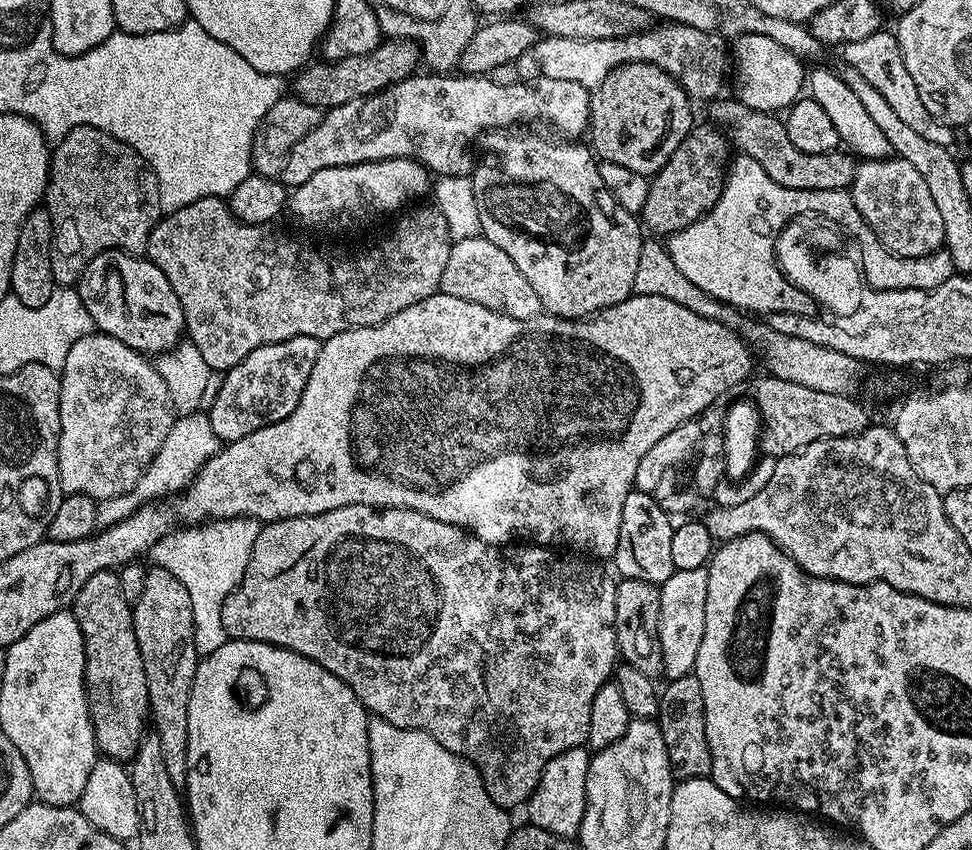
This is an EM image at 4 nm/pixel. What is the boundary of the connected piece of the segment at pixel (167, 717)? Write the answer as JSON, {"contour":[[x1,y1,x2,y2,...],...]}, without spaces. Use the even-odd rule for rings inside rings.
{"contour":[[159,566,148,568,146,586,142,594,132,604,134,636,138,638,138,648,142,650,142,662,146,666,148,686,148,710,154,735,162,746,162,759,166,761,166,771,177,786,188,782,188,735,190,734,190,690,194,686,194,674,198,663,195,644,194,610,191,609,190,594,183,585,183,579,175,576,172,568]]}

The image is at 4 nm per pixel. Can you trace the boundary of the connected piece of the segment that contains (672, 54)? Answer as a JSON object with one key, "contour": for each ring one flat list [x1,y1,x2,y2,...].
{"contour":[[660,22,645,32,635,32,622,38,587,40,544,36,537,39,530,56,531,59,536,59,536,64,540,67,539,75,566,78,566,82,578,82,589,90,596,89,612,68,646,62,670,73,696,102,717,99,723,93,720,91,724,88,724,75,727,72,729,75,730,72,730,48,725,37,710,34,706,30,694,30,694,26,671,22]]}

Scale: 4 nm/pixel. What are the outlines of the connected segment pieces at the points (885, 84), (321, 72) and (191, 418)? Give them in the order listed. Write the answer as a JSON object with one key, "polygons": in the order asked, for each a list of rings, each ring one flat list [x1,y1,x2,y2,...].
{"polygons":[[[881,30,870,34,870,38,862,38,862,42,845,44,842,52,846,60,844,62,858,70,882,94,882,98,886,98,886,102,894,106,894,111,898,113,898,118,902,118,902,122,907,122,917,134,922,134,922,138,927,138,930,142,938,142,938,146,946,149,953,147,952,143,956,140,955,134,952,133,955,132,953,125,945,122,939,115,932,116,931,110,928,109,929,101,914,82,914,78,910,78,910,70,906,70,902,50,891,31]],[[388,38,374,50,370,50,370,54,358,54,341,60,319,62,320,64,309,63,295,73,294,92,301,100,310,102,321,110,327,110,334,106,342,106,346,102,354,102,354,98,381,92,384,88,398,83,399,80,405,80,417,71,416,63,419,65,421,60,422,53,413,41]],[[197,410,179,415,173,421,166,441,155,455,154,462,147,468,135,487,127,492,130,502,141,507,153,500,163,499,167,495,183,491,192,483,207,460,219,452,221,444,222,442,214,432,209,413]]]}

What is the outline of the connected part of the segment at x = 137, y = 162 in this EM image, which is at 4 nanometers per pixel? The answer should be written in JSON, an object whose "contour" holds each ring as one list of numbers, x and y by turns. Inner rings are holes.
{"contour":[[78,126,55,145,43,203,52,219,52,251,55,254,50,258,50,266,60,286,75,285,90,261,103,252,143,253,156,221,162,216,160,187,152,167,135,150,126,146,126,142,94,126]]}

